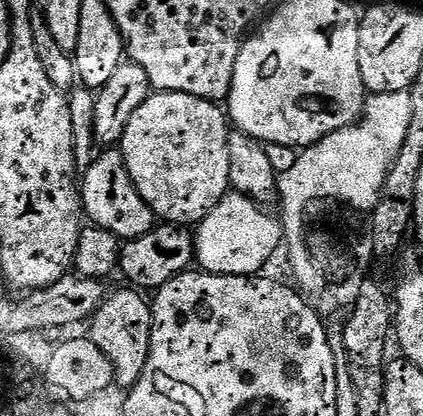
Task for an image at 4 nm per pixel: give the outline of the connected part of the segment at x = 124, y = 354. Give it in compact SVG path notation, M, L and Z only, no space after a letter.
M123 288L117 294L109 293L104 303L90 319L90 337L110 360L116 373L114 382L118 387L130 388L142 375L146 368L146 360L150 356L150 340L152 339L152 308L135 289Z

